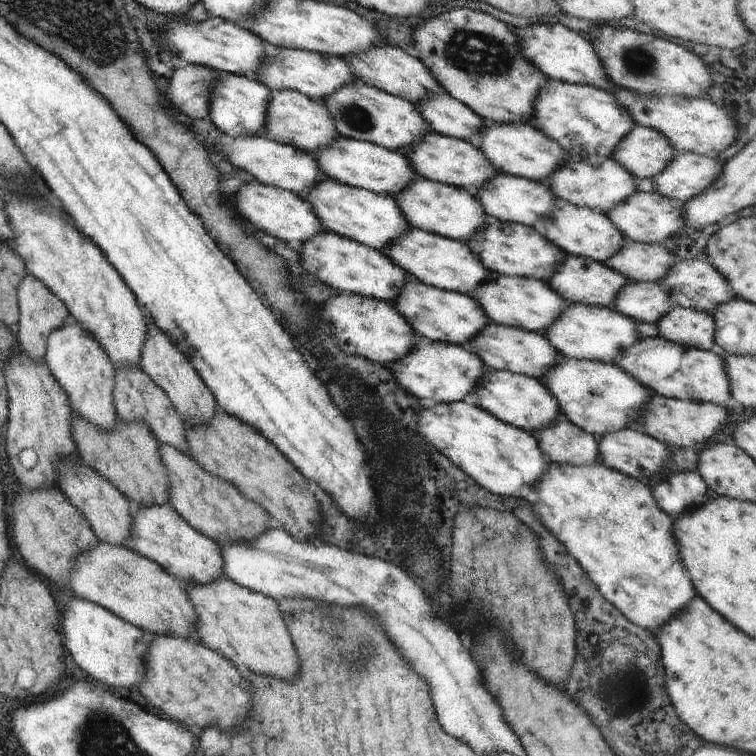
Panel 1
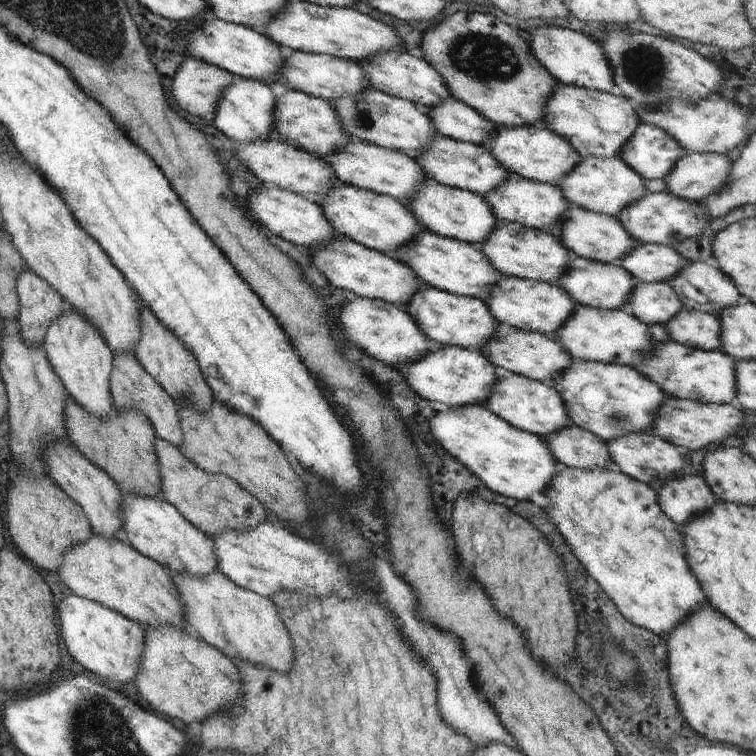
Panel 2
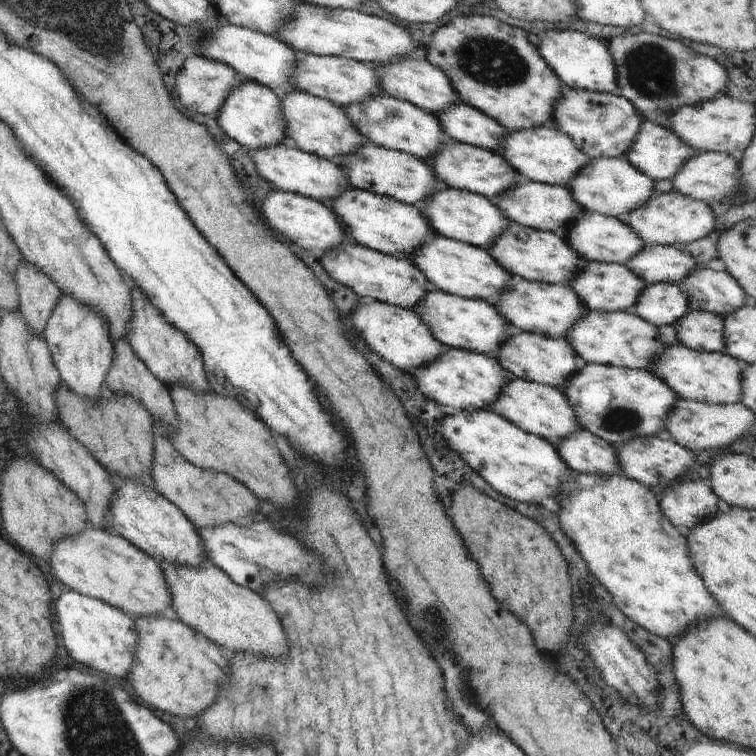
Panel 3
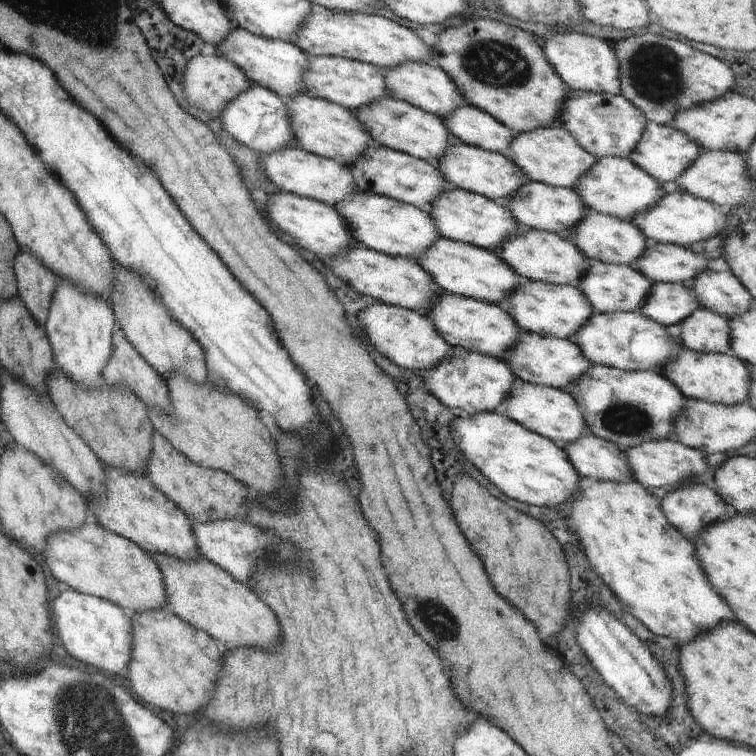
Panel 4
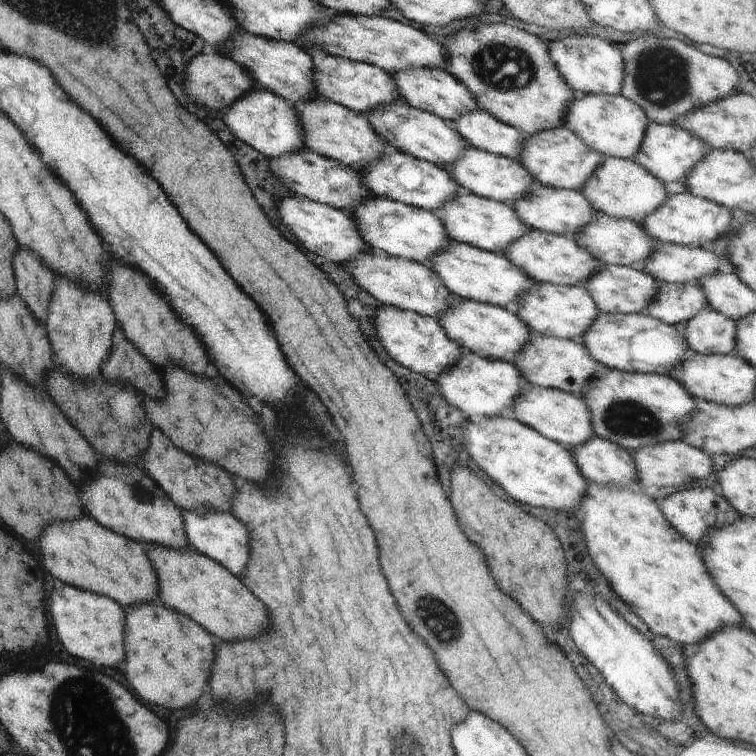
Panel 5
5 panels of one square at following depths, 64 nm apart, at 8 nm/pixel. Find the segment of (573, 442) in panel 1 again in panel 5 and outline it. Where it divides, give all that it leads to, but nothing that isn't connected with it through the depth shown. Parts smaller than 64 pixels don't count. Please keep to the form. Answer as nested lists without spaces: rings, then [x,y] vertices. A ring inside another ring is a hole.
[[[592,435],[570,452],[587,481],[616,486],[639,482],[630,452],[616,443]]]

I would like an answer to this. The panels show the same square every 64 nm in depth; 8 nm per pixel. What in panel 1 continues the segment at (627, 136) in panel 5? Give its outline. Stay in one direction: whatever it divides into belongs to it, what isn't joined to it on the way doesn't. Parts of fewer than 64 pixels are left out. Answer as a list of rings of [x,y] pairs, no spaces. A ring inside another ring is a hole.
[[[550,79],[537,94],[533,106],[530,123],[560,144],[560,148],[564,148],[564,152],[572,159],[583,159],[586,156],[611,158],[614,148],[634,126],[632,114],[616,100],[614,94],[592,86]]]

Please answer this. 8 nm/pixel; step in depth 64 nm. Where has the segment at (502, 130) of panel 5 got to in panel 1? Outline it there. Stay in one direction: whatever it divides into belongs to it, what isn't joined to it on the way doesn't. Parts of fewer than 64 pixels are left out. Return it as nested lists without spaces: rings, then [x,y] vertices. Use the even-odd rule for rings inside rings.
[[[447,93],[438,96],[434,94],[419,102],[416,107],[432,131],[466,140],[476,147],[480,144],[480,131],[486,121],[456,98]]]

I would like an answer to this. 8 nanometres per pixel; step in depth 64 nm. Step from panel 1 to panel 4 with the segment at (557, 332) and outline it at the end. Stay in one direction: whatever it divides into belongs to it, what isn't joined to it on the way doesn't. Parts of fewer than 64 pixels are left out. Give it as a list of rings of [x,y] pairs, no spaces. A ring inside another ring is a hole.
[[[639,310],[615,313],[592,313],[587,321],[575,332],[573,339],[582,354],[594,364],[614,367],[623,371],[652,371],[663,374],[668,361],[671,361],[682,348],[680,341],[675,342],[666,332],[666,327],[644,316]]]

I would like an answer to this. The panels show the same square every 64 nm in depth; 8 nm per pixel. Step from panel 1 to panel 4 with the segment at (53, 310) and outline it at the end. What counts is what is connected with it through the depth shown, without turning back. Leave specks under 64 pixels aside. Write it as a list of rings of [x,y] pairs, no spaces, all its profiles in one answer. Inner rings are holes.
[[[20,252],[15,261],[17,294],[38,327],[43,327],[58,284],[53,272],[40,261]]]

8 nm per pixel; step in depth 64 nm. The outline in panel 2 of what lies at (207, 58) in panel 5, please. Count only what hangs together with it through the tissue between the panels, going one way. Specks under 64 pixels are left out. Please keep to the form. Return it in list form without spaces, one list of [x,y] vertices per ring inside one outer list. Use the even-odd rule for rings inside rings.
[[[186,57],[174,76],[174,98],[180,108],[204,118],[215,113],[216,106],[234,75],[216,64]]]

